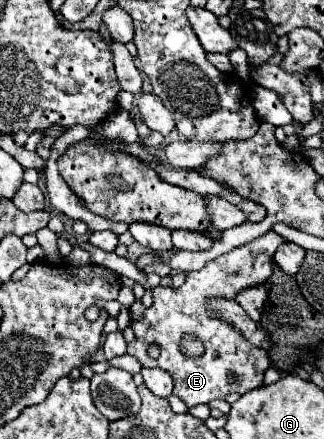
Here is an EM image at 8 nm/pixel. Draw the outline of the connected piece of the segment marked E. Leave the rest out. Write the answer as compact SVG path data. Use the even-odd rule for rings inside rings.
M268 231L266 235L220 255L218 259L212 259L204 265L200 271L190 271L186 275L186 281L180 289L170 287L154 287L152 289L152 307L146 309L142 321L130 321L136 339L128 343L128 355L136 357L142 367L160 367L168 371L174 379L174 395L178 395L188 407L210 403L214 399L224 399L228 393L248 393L252 389L258 389L262 385L264 373L270 367L270 359L266 359L266 349L254 347L238 331L234 331L228 323L222 323L220 319L210 319L206 301L210 297L226 297L232 299L234 293L260 285L268 281L272 275L272 257L280 243L286 243L288 239ZM184 333L196 333L196 337L206 343L206 353L198 359L188 359L182 355L178 343ZM158 345L160 355L152 359L148 355L148 347ZM228 373L236 375L236 381L228 381Z

